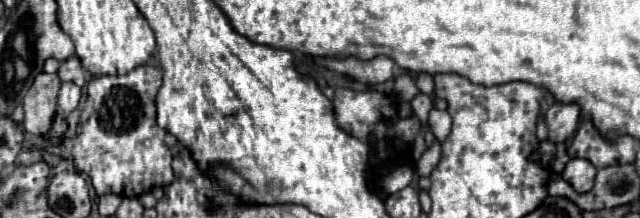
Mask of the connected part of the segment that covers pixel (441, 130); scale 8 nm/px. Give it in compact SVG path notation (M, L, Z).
M433 109L429 113L429 127L433 131L433 135L437 137L437 141L445 141L445 137L449 135L451 131L451 115L447 111L439 111L439 109Z

